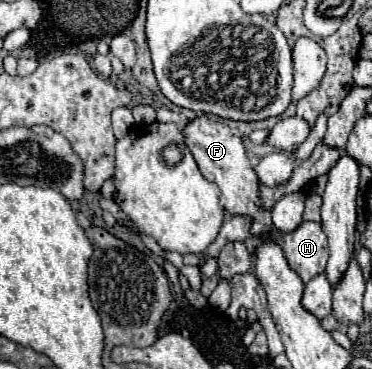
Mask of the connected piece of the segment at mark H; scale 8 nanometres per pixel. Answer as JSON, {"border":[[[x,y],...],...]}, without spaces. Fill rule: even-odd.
{"border":[[[302,221],[294,231],[282,235],[282,249],[290,267],[308,283],[314,275],[324,273],[330,251],[328,237],[320,223]]]}

